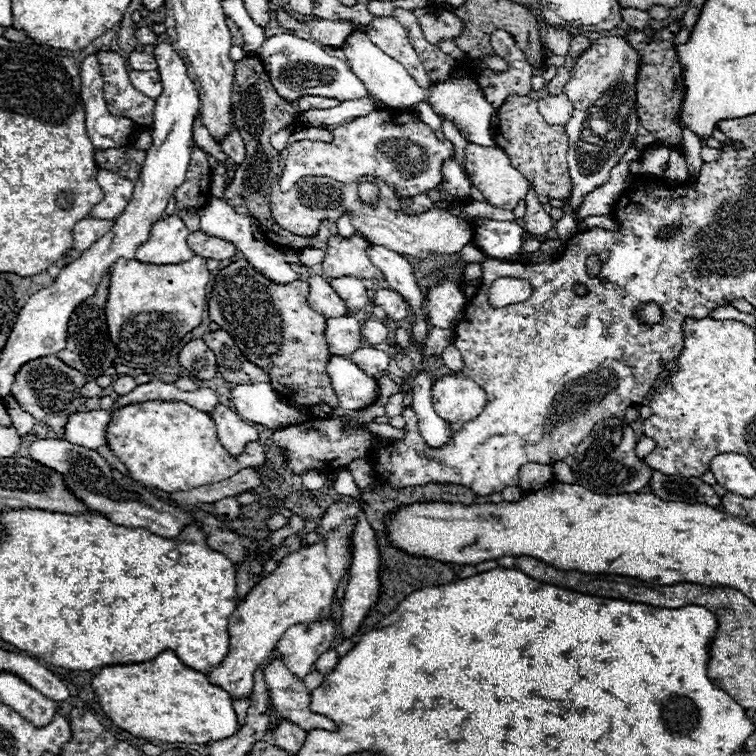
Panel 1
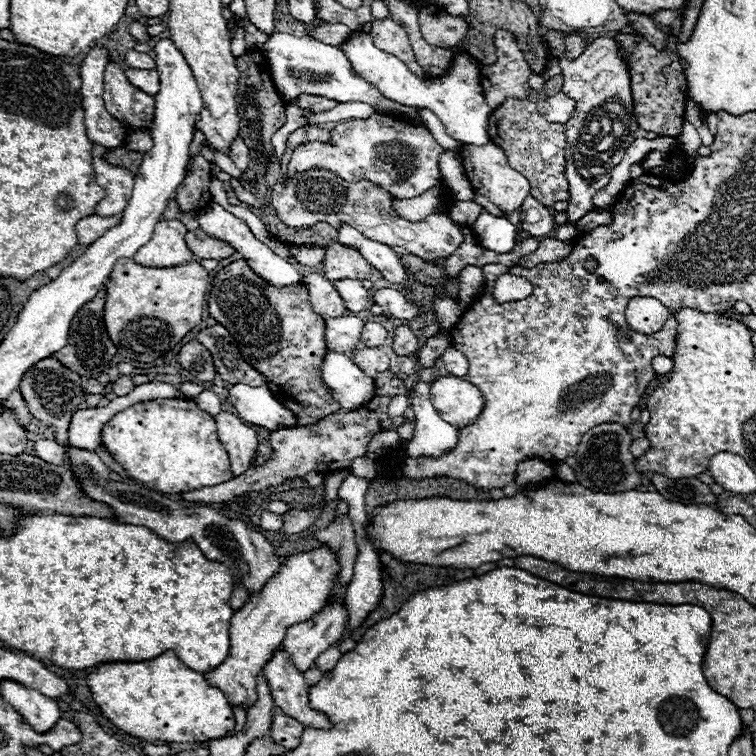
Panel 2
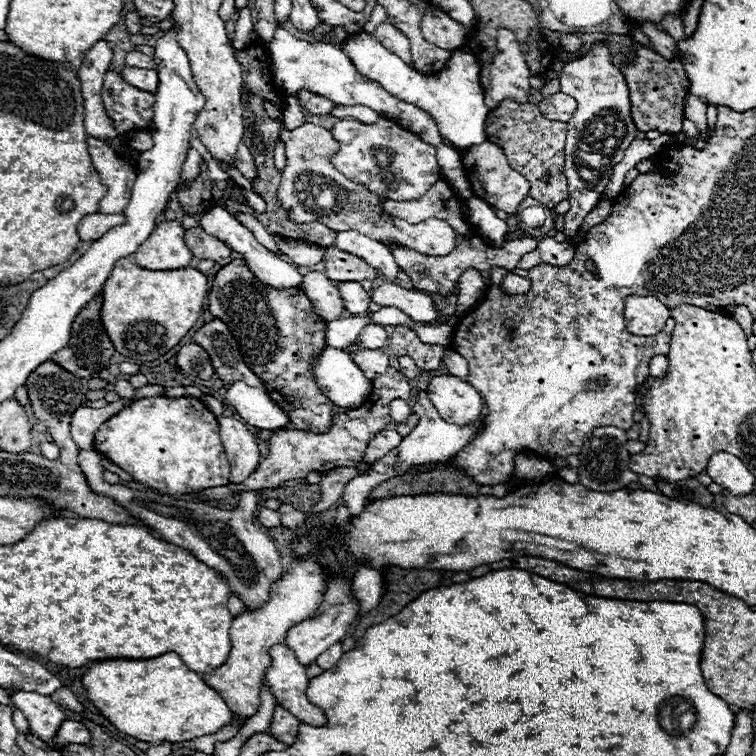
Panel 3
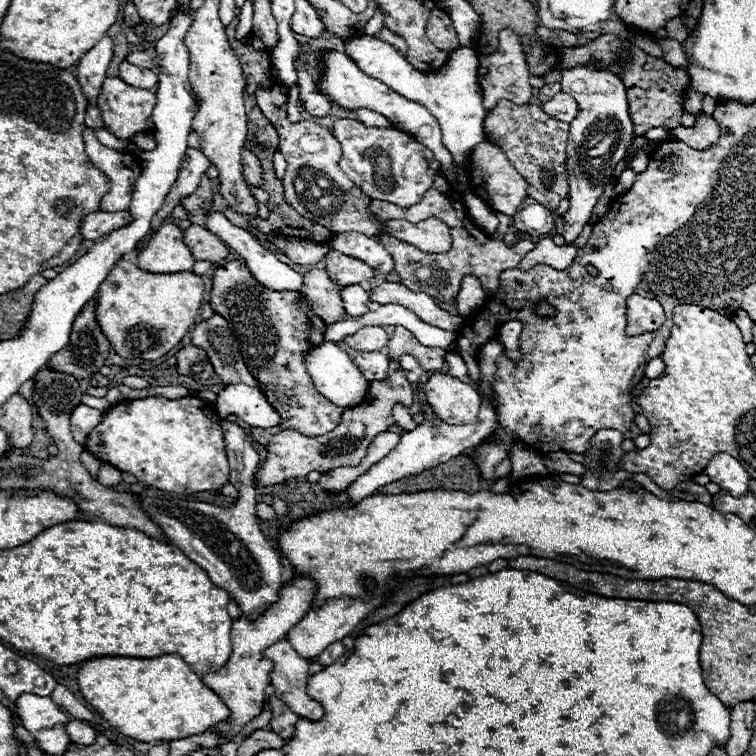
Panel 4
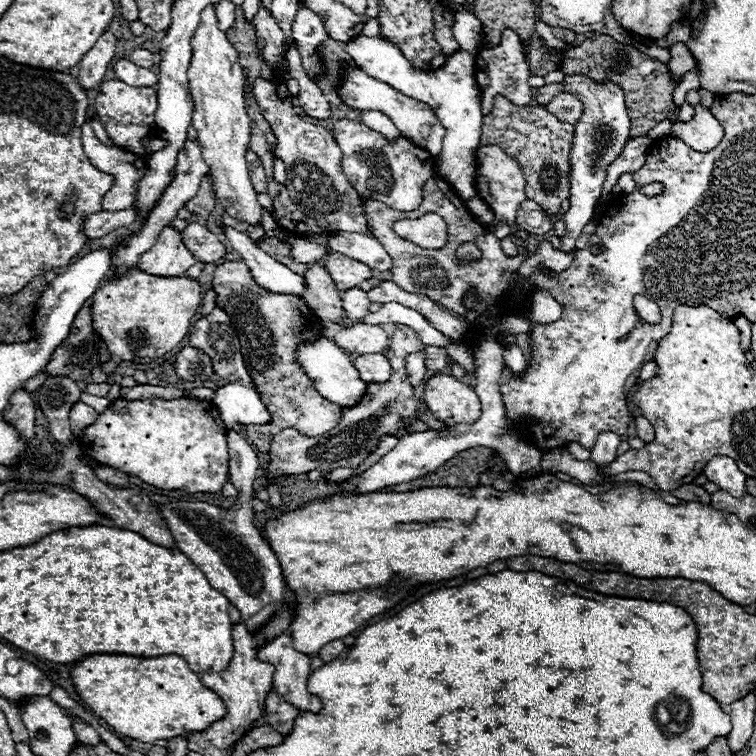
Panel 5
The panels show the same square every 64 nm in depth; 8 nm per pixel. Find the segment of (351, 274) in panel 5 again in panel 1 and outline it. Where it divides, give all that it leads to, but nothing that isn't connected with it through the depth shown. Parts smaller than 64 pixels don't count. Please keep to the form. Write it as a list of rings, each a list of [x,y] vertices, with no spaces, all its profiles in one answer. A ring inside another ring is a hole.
[[[356,234],[354,238],[330,238],[326,256],[324,256],[324,276],[340,278],[340,276],[354,276],[354,278],[368,278],[374,282],[382,282],[384,276],[380,270],[370,264],[366,256],[366,238]]]

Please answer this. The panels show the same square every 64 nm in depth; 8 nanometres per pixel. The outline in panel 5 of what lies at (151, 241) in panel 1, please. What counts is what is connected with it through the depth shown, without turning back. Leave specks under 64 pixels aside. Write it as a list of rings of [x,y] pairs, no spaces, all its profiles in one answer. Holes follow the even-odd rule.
[[[166,226],[162,234],[158,236],[158,242],[142,254],[138,262],[138,270],[152,274],[152,276],[184,276],[184,272],[196,264],[196,258],[190,254],[190,250],[184,246],[180,232]]]

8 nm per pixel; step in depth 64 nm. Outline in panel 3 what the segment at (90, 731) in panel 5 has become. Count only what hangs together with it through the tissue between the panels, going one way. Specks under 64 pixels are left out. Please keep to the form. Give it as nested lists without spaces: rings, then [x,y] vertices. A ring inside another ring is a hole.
[[[66,720],[56,736],[56,744],[58,746],[66,746],[66,744],[82,744],[82,742],[90,742],[90,732],[86,726],[82,726],[80,722],[74,720]]]

